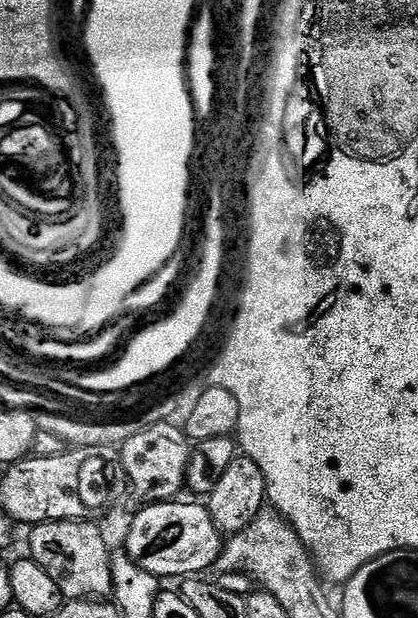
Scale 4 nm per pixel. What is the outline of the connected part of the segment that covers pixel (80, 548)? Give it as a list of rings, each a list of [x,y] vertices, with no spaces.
[[[92,520],[70,522],[37,522],[31,527],[28,550],[32,561],[36,562],[58,584],[61,599],[100,600],[111,595],[111,564],[113,551],[108,551],[108,542],[102,531]]]

